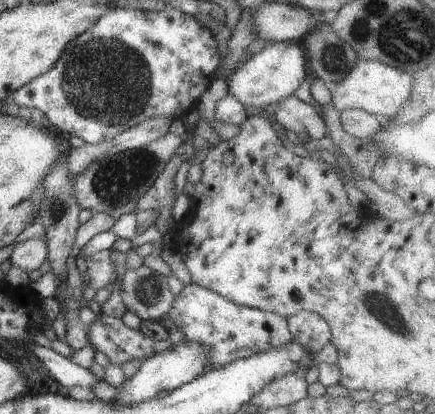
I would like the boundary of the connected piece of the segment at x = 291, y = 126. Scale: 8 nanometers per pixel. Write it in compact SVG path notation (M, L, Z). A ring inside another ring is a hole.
M290 95L278 103L274 119L292 137L308 134L312 142L315 142L326 136L327 129L318 111L315 103L301 101L294 95Z

